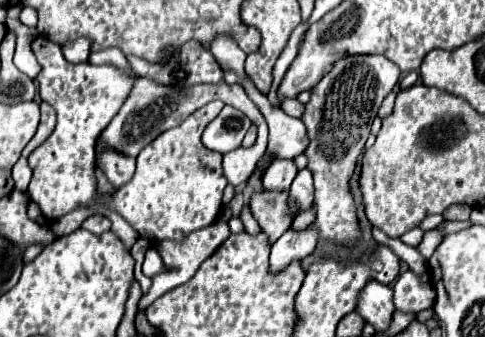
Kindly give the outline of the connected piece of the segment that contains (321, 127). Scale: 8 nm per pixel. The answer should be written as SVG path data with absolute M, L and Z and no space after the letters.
M342 55L332 63L332 69L310 89L310 103L304 105L302 121L308 131L308 169L316 187L316 219L308 229L316 229L318 237L338 243L352 251L362 237L362 225L356 215L350 179L356 171L358 157L364 153L372 121L388 93L398 83L398 67L382 55Z

